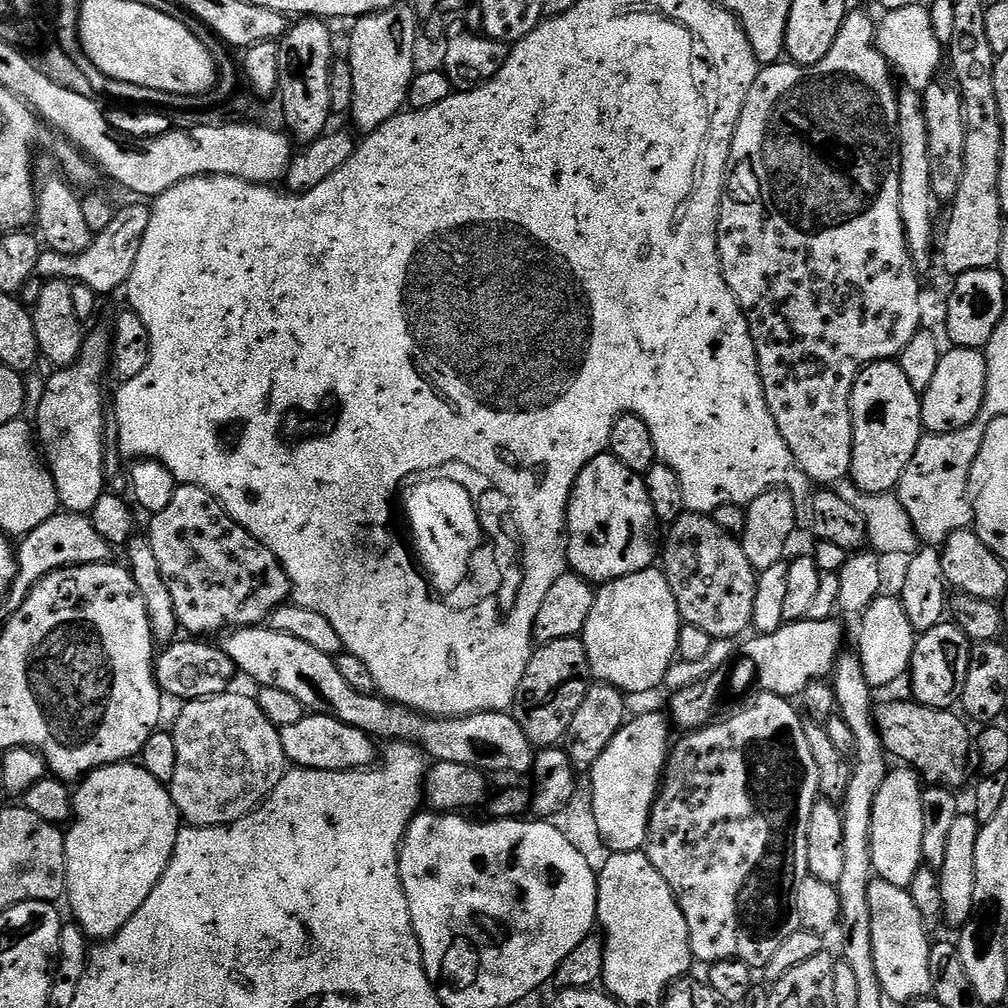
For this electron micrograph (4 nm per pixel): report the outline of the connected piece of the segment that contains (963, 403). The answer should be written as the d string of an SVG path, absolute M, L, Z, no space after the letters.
M949 347L941 355L930 386L920 397L920 423L925 433L950 434L970 426L982 410L986 394L986 358L979 348Z

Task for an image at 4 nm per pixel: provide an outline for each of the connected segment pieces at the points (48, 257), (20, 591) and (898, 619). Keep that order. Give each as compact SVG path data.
M132 202L116 213L114 222L106 230L95 233L90 246L80 254L67 256L49 250L41 251L36 267L36 275L44 282L49 280L66 280L73 285L81 284L96 292L97 297L104 298L111 292L125 287L134 270L134 261L138 259L138 250L142 250L142 238L146 238L146 226L150 226L151 207L144 202Z
M61 511L23 537L19 544L16 552L16 577L6 601L9 613L20 609L22 602L26 602L28 592L51 572L60 568L73 568L75 564L106 564L113 559L114 552L113 545L108 544L106 538L98 534L98 530L94 530L91 519L78 512Z
M880 595L877 600L859 617L860 637L854 645L862 662L862 674L866 674L866 682L874 690L888 688L900 679L909 675L912 667L912 655L918 646L918 633L910 626L910 618L906 618L906 606L902 606L899 595Z

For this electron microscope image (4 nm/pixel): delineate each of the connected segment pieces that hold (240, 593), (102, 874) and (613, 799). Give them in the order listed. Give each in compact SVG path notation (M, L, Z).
M179 485L170 506L151 520L146 535L185 633L204 638L207 632L254 628L263 625L275 608L289 603L292 583L276 555L234 522L206 490Z
M136 762L111 764L89 772L75 789L72 810L74 819L66 832L66 901L76 915L73 916L75 923L89 938L96 942L111 940L134 914L138 914L142 902L150 898L150 890L154 890L162 874L166 874L166 866L170 866L170 858L182 827L180 812L172 801L171 791Z
M656 712L636 716L614 734L602 758L590 769L595 821L610 852L639 852L648 842L648 823L656 793L660 791L664 766L668 763L670 724Z

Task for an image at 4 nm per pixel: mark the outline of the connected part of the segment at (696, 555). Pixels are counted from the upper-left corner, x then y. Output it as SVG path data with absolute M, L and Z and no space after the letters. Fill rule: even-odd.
M686 510L669 527L662 548L662 571L670 582L671 593L678 604L680 619L684 624L696 626L715 640L734 640L752 625L754 597L757 593L758 575L739 539L726 534L711 518L698 510Z

